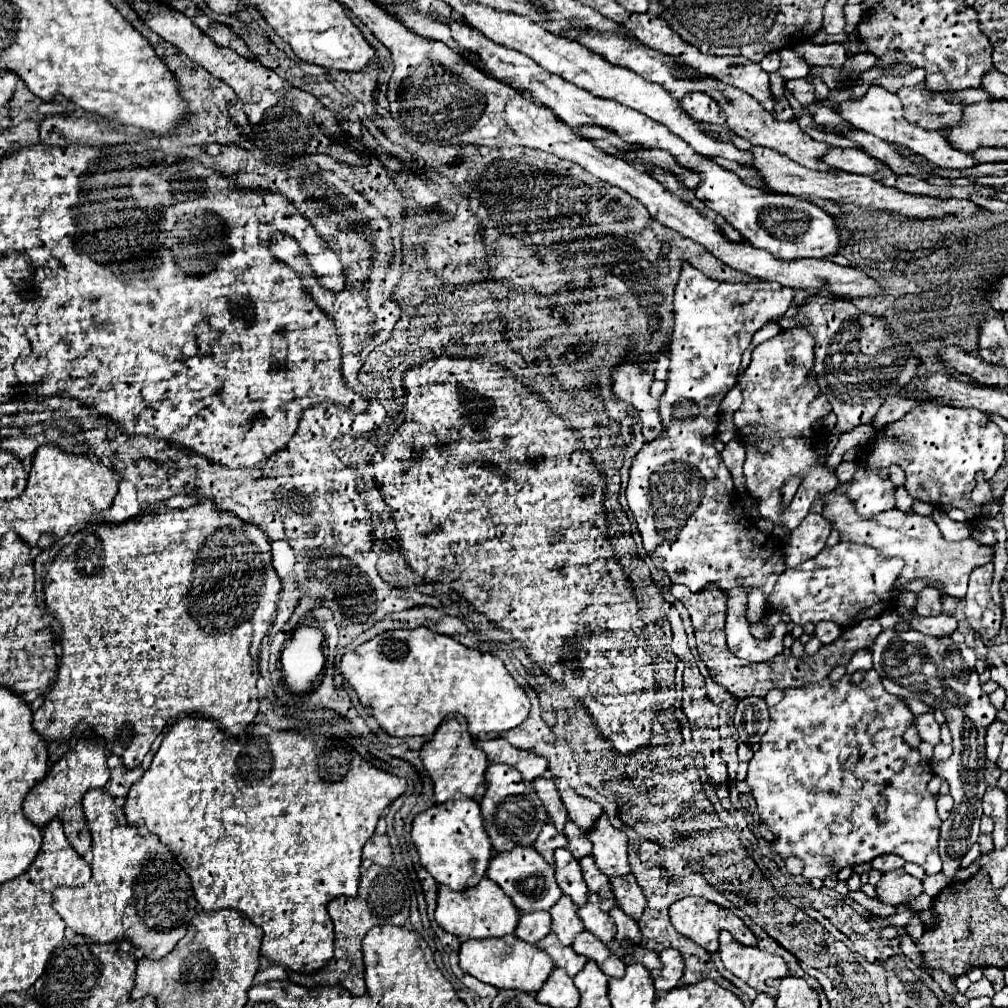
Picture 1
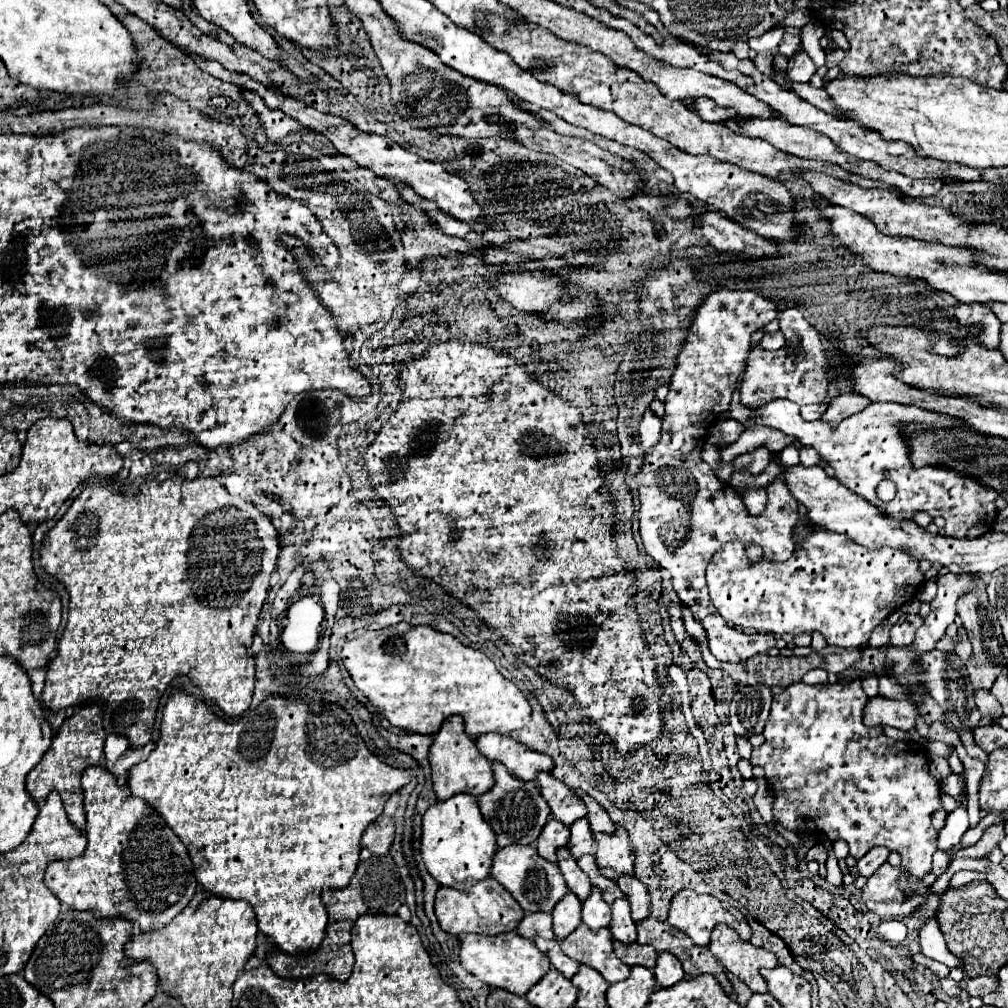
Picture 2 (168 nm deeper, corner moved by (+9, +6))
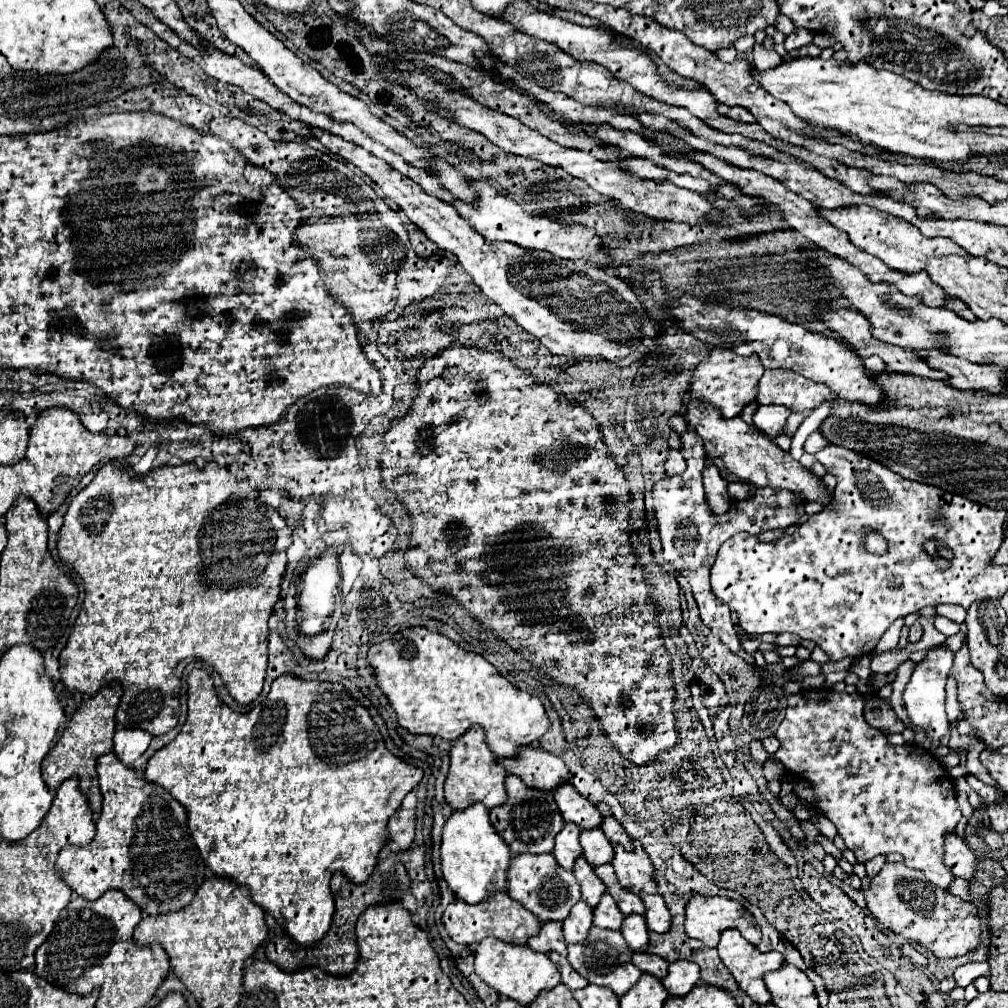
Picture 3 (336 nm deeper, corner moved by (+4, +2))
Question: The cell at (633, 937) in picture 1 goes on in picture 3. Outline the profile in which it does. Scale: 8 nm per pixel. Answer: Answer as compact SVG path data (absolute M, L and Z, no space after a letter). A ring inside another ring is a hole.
M628 915L622 923L622 935L634 951L648 949L648 927L642 915Z

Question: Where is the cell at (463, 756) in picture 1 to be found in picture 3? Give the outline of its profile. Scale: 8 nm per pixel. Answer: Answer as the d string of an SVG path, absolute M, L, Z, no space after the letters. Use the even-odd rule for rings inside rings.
M480 725L470 727L458 741L454 741L450 749L450 771L444 785L446 801L456 809L462 811L470 807L470 803L484 803L488 809L502 805L506 801L506 789L504 789L506 769L500 765L500 759L490 751L486 745L486 735Z

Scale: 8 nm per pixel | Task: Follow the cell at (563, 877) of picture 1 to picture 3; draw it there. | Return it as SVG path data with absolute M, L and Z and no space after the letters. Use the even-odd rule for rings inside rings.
M580 857L576 861L574 867L574 875L580 881L582 887L582 901L586 901L590 907L596 907L602 893L606 891L606 885L600 881L600 877L594 873L594 869L590 867L590 863L584 861L584 857Z

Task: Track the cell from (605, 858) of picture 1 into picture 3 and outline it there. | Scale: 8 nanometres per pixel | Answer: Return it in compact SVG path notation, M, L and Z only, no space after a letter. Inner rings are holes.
M634 841L634 851L624 851L624 847L616 845L614 855L614 869L618 875L618 881L624 889L632 893L658 893L656 881L654 881L654 865L648 859L646 851L638 841Z

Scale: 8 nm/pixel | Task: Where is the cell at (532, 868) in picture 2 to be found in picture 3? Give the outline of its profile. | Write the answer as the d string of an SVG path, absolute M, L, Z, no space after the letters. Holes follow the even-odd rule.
M522 853L516 855L508 869L508 895L522 903L530 913L534 913L540 921L564 921L574 903L580 901L580 885L572 871L562 869L554 855L532 855Z

